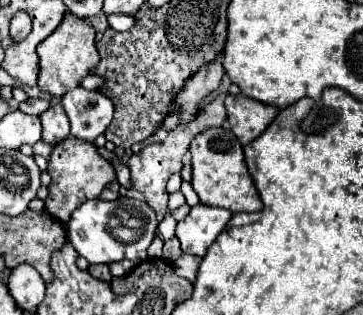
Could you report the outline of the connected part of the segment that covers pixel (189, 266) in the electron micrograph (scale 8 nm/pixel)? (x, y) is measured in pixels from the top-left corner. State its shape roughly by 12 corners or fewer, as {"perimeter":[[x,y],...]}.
{"perimeter":[[182,254],[172,266],[190,282],[196,280],[200,258]]}

